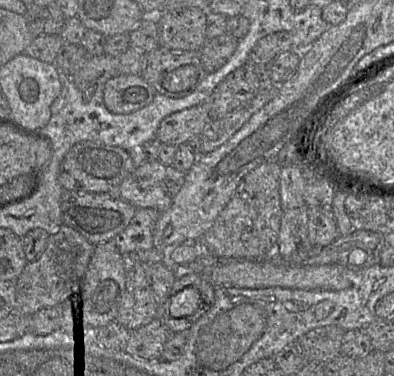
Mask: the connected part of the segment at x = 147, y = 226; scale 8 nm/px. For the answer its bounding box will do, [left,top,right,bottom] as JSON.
[113,208,160,254]

